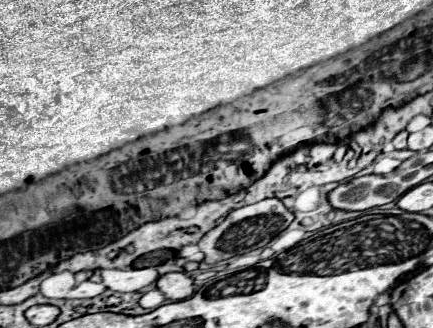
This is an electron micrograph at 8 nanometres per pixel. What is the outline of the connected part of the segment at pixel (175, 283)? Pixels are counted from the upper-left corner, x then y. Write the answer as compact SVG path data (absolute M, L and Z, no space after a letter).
M165 273L157 279L157 289L169 301L183 301L193 295L193 279L187 273Z

